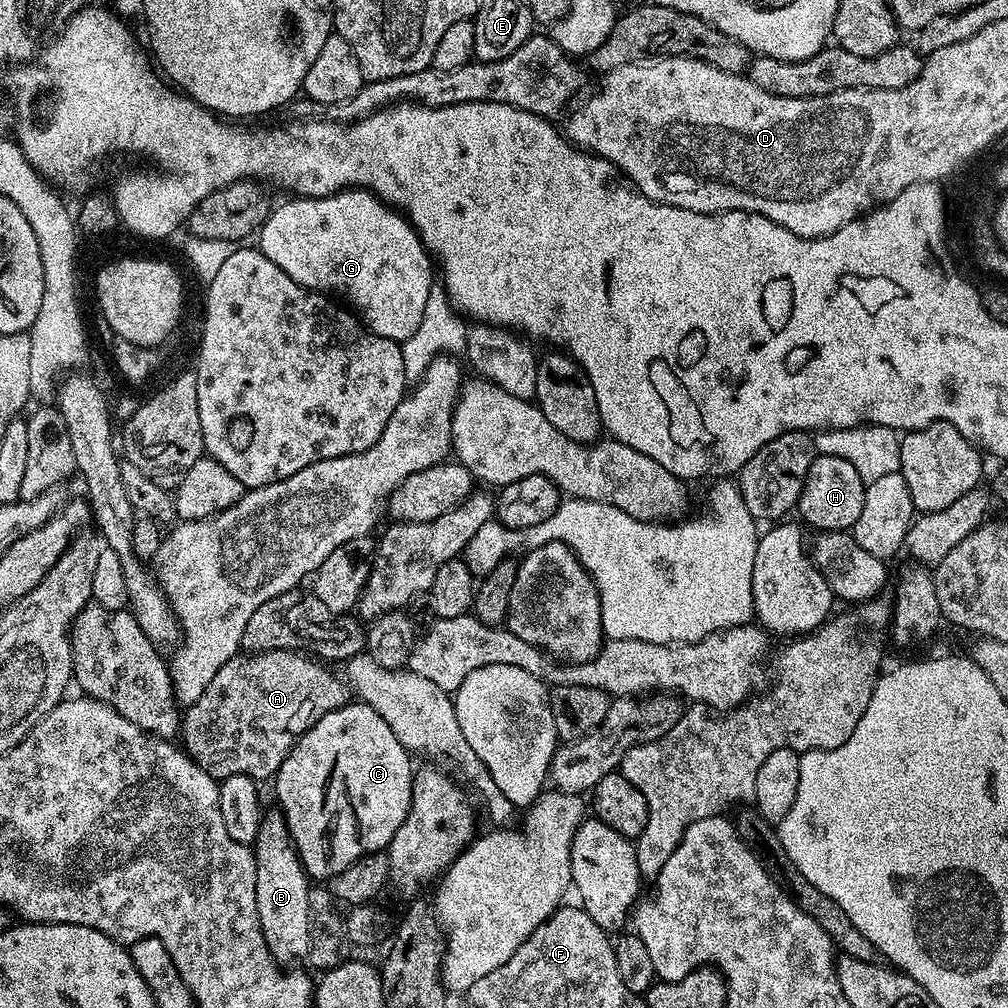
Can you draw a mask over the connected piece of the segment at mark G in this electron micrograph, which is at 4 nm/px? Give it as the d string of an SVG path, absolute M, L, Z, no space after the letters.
M362 188L336 192L333 196L305 196L285 200L288 201L285 204L278 205L277 208L275 205L264 219L264 224L258 233L260 252L266 254L266 258L270 258L270 262L274 262L274 266L278 266L278 270L282 270L282 274L290 274L290 278L294 278L294 282L298 282L304 288L311 288L313 292L327 294L332 298L339 298L359 317L369 332L397 342L410 338L410 334L414 334L414 330L418 330L418 325L422 323L422 313L426 310L426 298L430 298L430 290L434 283L434 277L432 277L432 272L434 276L434 260L420 240L420 235L417 234L411 222L408 221L407 215L401 214L397 209L389 208L373 192L366 192Z

